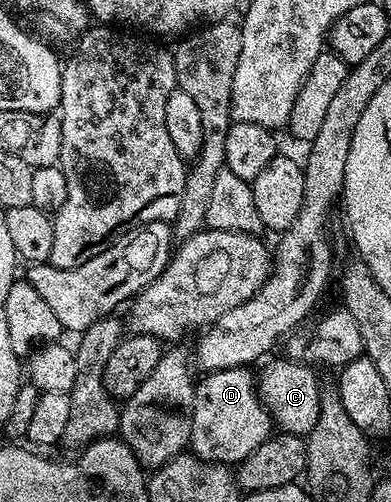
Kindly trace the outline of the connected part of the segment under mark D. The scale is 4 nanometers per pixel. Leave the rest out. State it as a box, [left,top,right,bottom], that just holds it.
[188,367,274,467]

